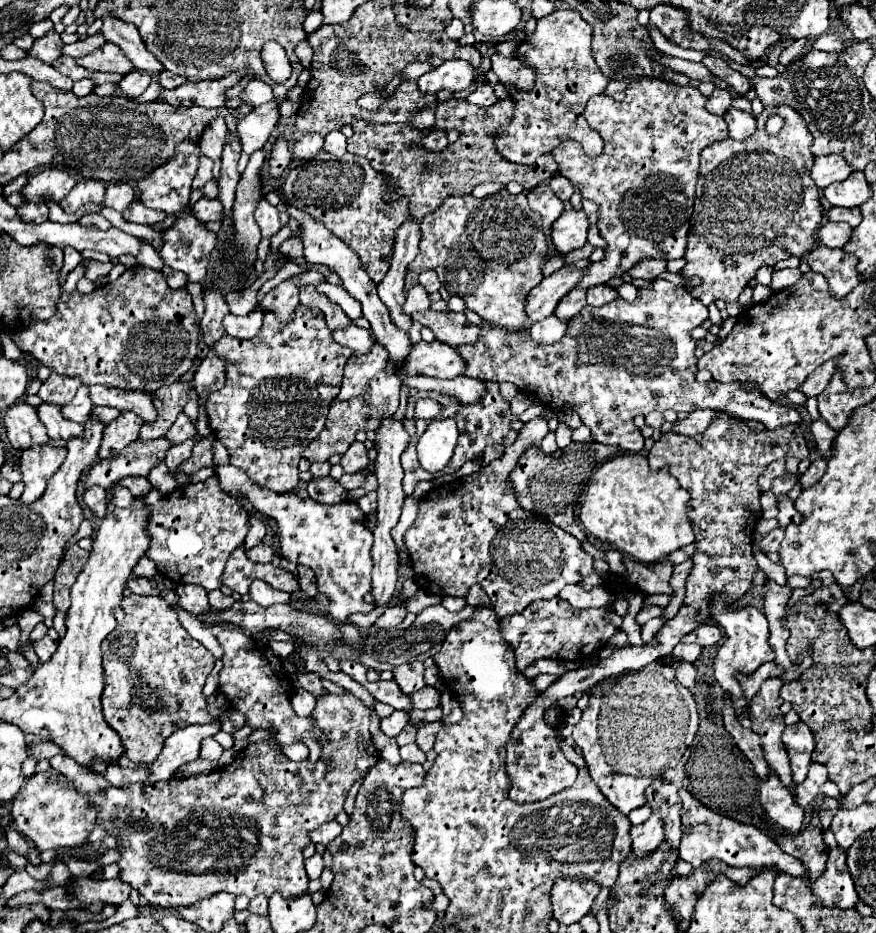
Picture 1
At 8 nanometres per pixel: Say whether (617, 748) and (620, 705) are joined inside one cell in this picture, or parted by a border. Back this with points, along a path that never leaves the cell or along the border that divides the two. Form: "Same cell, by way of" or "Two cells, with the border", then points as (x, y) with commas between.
Same cell, by way of (627, 727)

